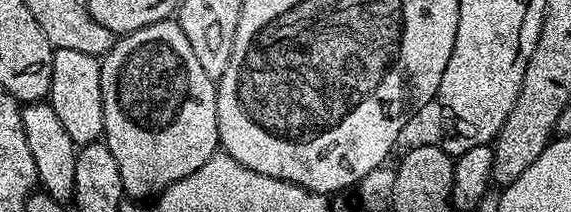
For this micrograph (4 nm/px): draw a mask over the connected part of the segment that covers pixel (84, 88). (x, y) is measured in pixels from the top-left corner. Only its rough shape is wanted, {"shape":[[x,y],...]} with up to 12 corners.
{"shape":[[54,49],[47,101],[78,147],[105,133],[98,55]]}

